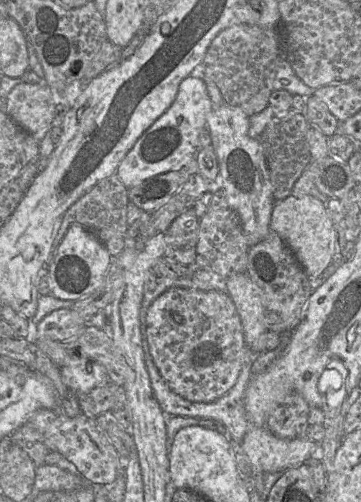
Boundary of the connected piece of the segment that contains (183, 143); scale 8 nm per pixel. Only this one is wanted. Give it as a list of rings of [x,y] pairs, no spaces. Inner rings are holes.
[[[192,76],[186,77],[180,83],[172,105],[140,136],[133,148],[121,161],[117,168],[116,175],[127,188],[130,188],[152,176],[183,168],[193,158],[197,157],[199,150],[199,134],[203,128],[207,127],[207,117],[213,108],[214,104],[209,97],[203,79]]]

